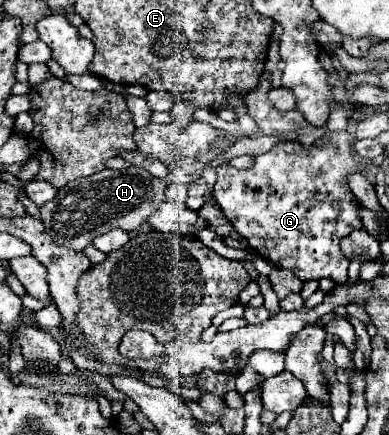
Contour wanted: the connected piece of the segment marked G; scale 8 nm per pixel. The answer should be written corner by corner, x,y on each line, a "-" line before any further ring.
329,132
321,140
323,144
313,144
311,148
305,148
301,142
279,142
269,152
257,156
253,168
249,170
237,170
227,164
217,166
217,184
213,196
235,230
245,236
255,252
259,252
273,266
291,270
303,282
331,278
341,284
347,282
349,266
347,256
341,252
341,240
353,230
363,228
363,222
359,222
361,204
347,186
347,178
355,172
363,172
367,166
353,152
355,136
351,132

